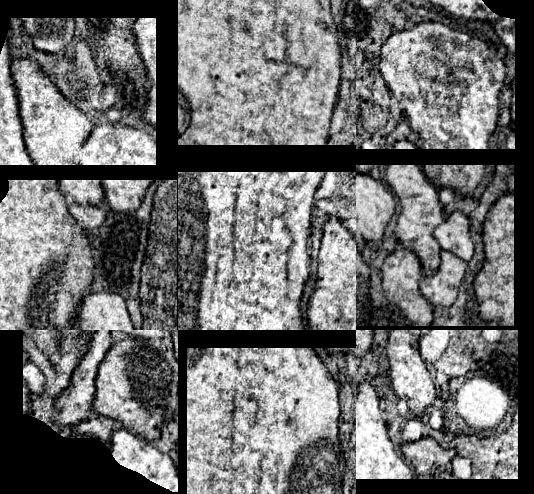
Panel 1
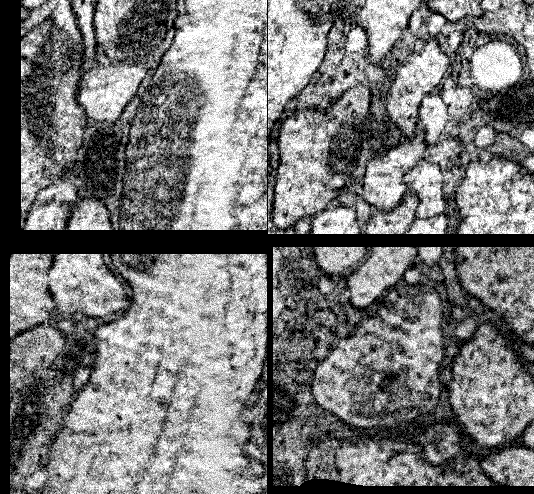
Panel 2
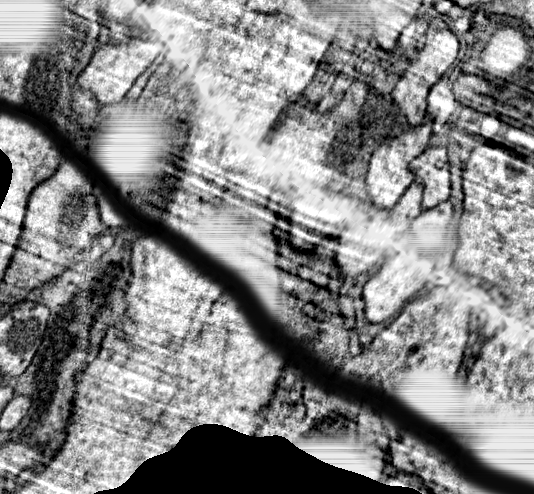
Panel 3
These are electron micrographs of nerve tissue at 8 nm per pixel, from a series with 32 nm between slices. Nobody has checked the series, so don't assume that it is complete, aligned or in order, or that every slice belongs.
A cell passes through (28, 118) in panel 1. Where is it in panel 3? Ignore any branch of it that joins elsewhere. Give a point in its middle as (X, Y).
(62, 222)

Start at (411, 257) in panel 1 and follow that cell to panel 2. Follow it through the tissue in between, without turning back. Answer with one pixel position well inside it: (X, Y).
(384, 188)

